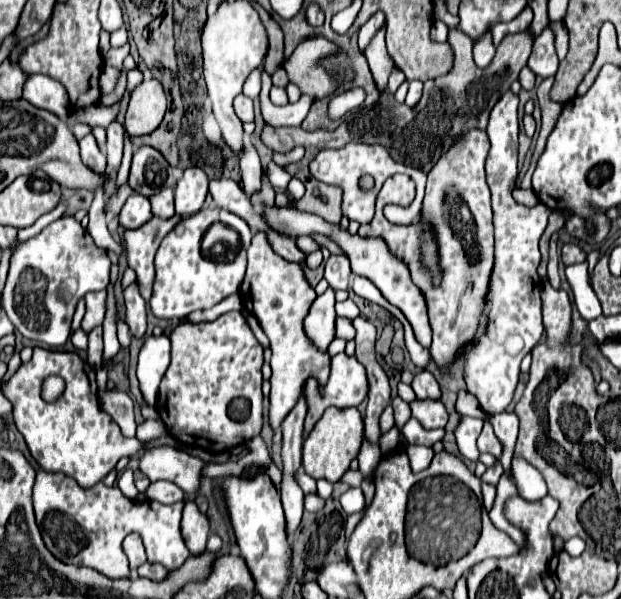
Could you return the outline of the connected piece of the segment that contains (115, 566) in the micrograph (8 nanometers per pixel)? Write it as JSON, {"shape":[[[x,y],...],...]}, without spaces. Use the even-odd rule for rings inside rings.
{"shape":[[[40,470],[33,488],[33,506],[43,540],[57,560],[95,568],[107,578],[129,578],[129,564],[121,548],[121,542],[129,532],[141,534],[148,562],[173,570],[179,568],[189,556],[179,530],[183,502],[171,506],[159,502],[135,502],[117,486],[105,488],[105,484],[99,482],[93,488],[81,488],[65,474]]]}

